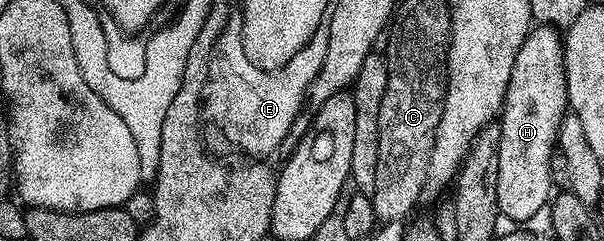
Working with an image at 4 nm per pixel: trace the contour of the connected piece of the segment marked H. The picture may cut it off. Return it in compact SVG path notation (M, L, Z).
M536 25L521 44L517 60L513 60L513 72L497 126L497 133L501 135L497 200L502 217L523 224L552 201L551 157L554 154L556 157L559 129L568 113L563 38L558 29Z

